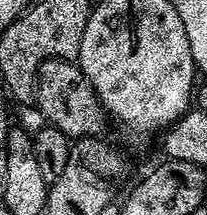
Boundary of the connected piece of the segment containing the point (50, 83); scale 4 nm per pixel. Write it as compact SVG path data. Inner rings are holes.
M46 59L38 67L36 76L36 108L49 126L60 129L60 133L77 141L103 134L102 126L108 123L108 116L99 101L90 80L77 62L69 59Z

